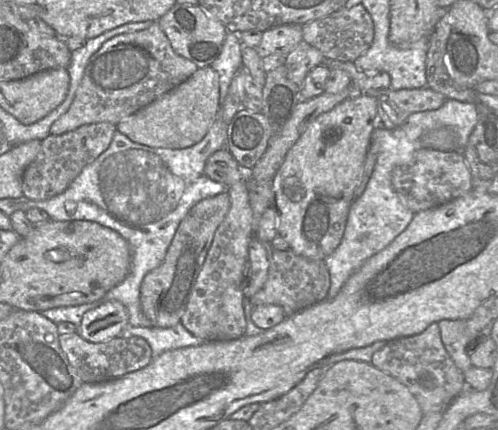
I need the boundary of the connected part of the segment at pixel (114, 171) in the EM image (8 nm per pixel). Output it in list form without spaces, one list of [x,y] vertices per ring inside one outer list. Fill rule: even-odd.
[[[219,116],[197,144],[184,149],[153,148],[135,143],[116,130],[109,147],[83,168],[61,194],[34,201],[52,220],[97,222],[119,233],[129,244],[130,270],[125,279],[101,301],[122,303],[129,315],[129,326],[122,338],[139,337],[151,348],[154,358],[170,350],[202,345],[205,341],[192,335],[181,323],[169,328],[152,327],[142,311],[140,286],[145,275],[165,259],[175,232],[189,210],[200,200],[228,192],[228,187],[213,181],[205,173],[208,158],[226,148],[228,124]]]

